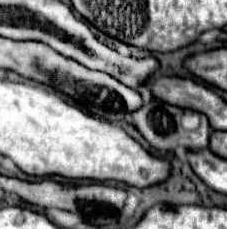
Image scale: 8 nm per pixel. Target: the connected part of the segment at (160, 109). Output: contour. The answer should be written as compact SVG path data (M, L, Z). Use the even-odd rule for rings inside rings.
M146 99L144 107L138 113L132 113L136 129L142 137L158 151L174 151L182 145L188 151L206 149L210 143L210 125L204 115L200 115L200 125L194 131L186 131L180 123L186 111L162 103L160 99Z

